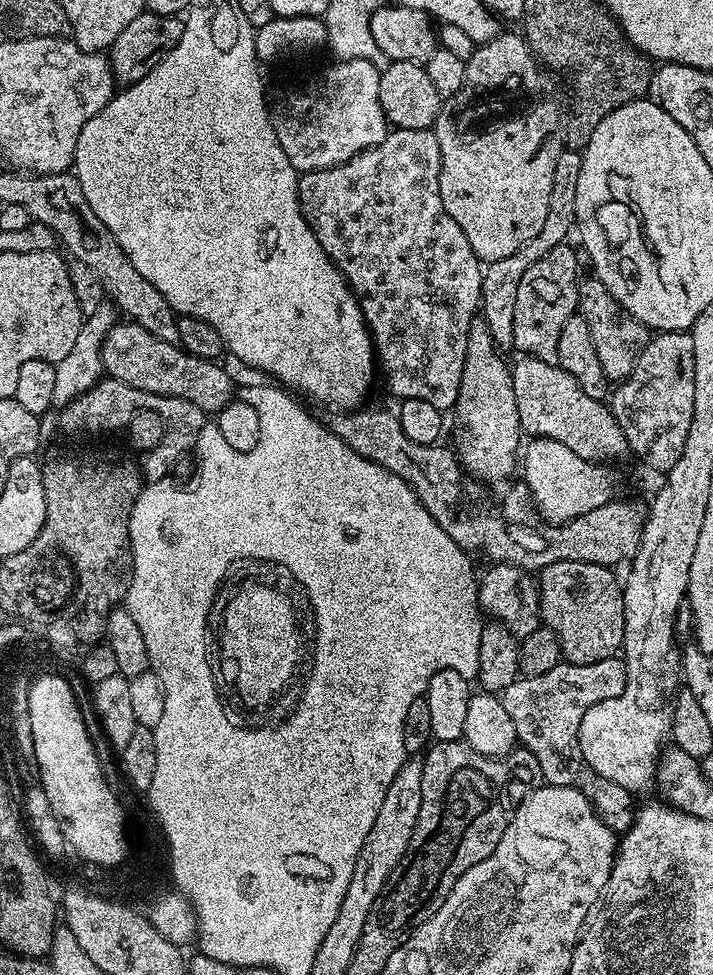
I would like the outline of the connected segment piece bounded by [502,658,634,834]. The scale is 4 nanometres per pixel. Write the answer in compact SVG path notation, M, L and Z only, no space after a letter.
M613 658L593 664L561 662L554 666L554 670L546 670L546 674L518 678L502 694L506 714L510 714L510 718L514 722L517 741L523 747L528 748L530 754L534 754L535 767L540 768L541 774L544 775L543 783L553 788L573 788L581 792L592 803L596 813L601 816L605 824L617 834L627 832L628 827L632 825L634 819L633 793L618 786L613 780L602 778L602 774L598 774L589 766L580 749L580 727L582 726L582 714L586 714L586 710L590 710L590 706L594 706L598 702L606 702L606 698L614 698L618 694L622 694L625 686L626 666L624 661L620 658Z

